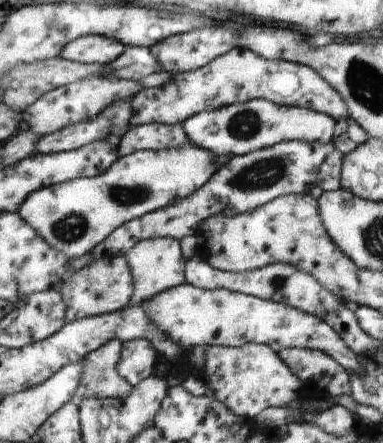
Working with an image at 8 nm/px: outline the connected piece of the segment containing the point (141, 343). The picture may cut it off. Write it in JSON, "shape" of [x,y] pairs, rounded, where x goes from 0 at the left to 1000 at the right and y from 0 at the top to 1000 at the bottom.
{"shape":[[[342,765],[319,772],[311,813],[300,824],[319,856],[345,874],[384,853],[379,831],[379,765]]]}

